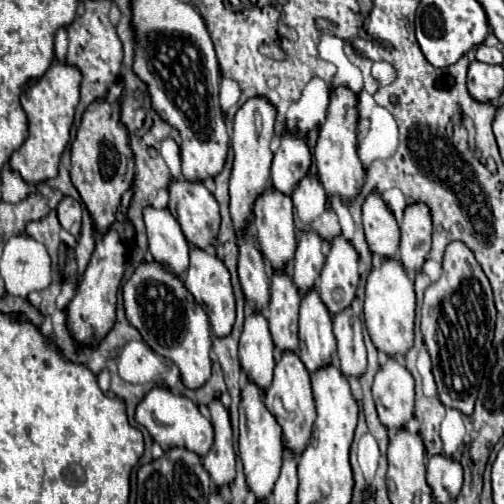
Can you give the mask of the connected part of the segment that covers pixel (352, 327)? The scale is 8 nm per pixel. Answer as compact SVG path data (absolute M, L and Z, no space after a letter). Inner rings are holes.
M352 306L334 314L334 336L338 342L338 362L346 376L362 376L366 368L366 346L362 338L362 322Z

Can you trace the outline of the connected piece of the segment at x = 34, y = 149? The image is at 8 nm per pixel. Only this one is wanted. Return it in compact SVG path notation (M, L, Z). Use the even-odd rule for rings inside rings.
M54 60L46 74L22 92L20 104L28 118L28 138L18 150L12 152L10 168L16 170L26 182L42 184L44 180L54 178L58 174L58 162L70 140L74 110L80 100L80 82L82 72L74 64Z

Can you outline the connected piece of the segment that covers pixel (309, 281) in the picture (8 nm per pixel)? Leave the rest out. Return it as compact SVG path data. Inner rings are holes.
M304 230L300 234L296 256L292 262L292 278L296 280L300 292L308 292L308 288L316 286L322 266L324 266L322 238L314 230Z

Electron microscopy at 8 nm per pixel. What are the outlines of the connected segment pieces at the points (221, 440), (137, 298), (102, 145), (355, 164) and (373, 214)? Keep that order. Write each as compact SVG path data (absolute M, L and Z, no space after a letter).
M212 398L208 404L210 410L210 420L214 426L214 446L202 460L204 468L208 468L212 480L216 486L232 484L236 476L236 454L234 454L234 444L232 444L232 426L230 426L230 416L220 398Z
M142 262L134 274L122 286L124 310L132 328L136 328L142 340L160 356L172 360L180 372L182 380L188 388L198 388L210 378L210 318L206 310L196 304L194 296L186 290L184 282L168 272L160 262Z
M106 100L90 104L82 116L78 136L72 142L70 178L94 220L94 232L98 238L104 236L108 228L116 222L120 198L126 190L130 190L132 176L128 158L132 158L132 152L128 146L128 132L120 124L120 104L110 106L106 104Z
M334 86L330 94L330 104L326 110L326 120L320 126L318 134L318 144L314 150L316 164L318 164L318 176L324 184L324 190L328 198L338 196L338 198L354 198L358 196L366 170L358 158L358 94L352 92L346 86Z
M378 190L366 196L362 204L362 220L370 250L380 254L382 258L394 256L400 242L400 228Z

